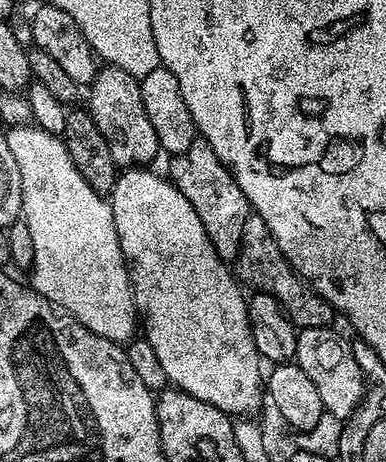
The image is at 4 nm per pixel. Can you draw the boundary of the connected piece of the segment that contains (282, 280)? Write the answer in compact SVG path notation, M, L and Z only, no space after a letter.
M250 215L246 219L246 227L242 227L242 243L234 262L234 273L245 286L253 285L251 288L255 292L274 295L297 330L327 329L333 324L334 310L331 303L319 297L311 285L296 274L294 267L290 267L274 235L270 235L270 227L266 227L261 217Z

